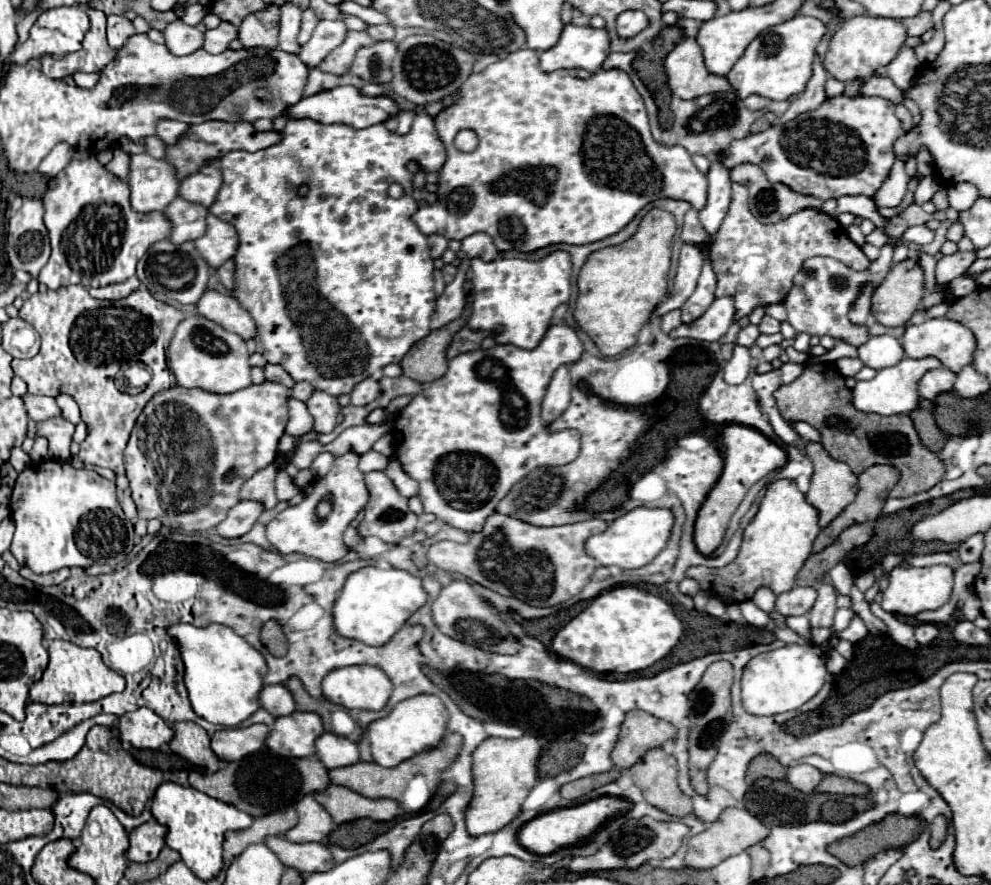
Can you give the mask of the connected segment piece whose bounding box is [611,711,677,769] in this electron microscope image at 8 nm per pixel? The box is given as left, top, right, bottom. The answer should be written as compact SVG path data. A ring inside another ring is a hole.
M629 711L621 725L619 739L611 753L611 761L617 769L627 769L637 763L637 759L641 759L645 751L661 747L675 735L677 729L671 723L657 719L645 711Z

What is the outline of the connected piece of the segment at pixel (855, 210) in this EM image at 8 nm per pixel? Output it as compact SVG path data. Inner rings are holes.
M845 195L845 197L839 197L837 199L837 211L839 213L853 213L853 215L859 215L863 219L871 219L877 229L883 229L885 223L887 223L887 219L883 219L877 213L873 199L863 197L863 195Z

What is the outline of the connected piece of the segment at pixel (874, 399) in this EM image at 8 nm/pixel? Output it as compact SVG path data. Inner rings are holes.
M935 357L925 359L901 359L901 363L877 371L877 375L869 381L857 381L853 389L853 407L865 413L877 413L877 415L899 415L899 413L911 413L919 403L917 383L919 379L929 371L941 367L941 361Z

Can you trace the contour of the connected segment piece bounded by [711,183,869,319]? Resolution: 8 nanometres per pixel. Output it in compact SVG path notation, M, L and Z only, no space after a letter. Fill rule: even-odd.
M733 183L731 189L731 207L719 237L711 247L711 261L717 273L717 297L729 295L735 299L737 317L747 317L759 305L781 303L793 285L793 277L801 269L803 261L809 257L833 257L853 267L855 271L865 271L869 259L863 251L847 237L845 227L839 221L817 209L803 209L781 223L759 223L747 205L747 187Z

